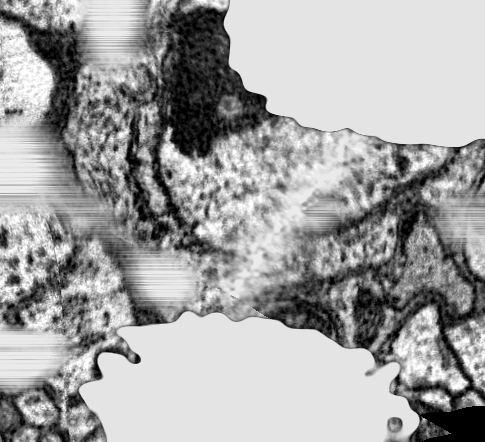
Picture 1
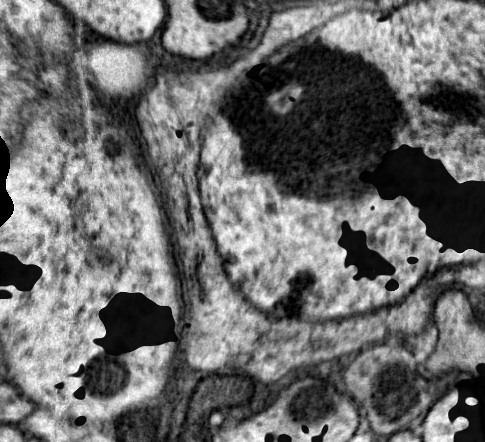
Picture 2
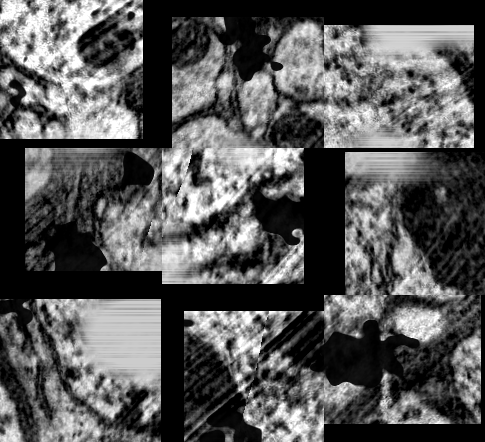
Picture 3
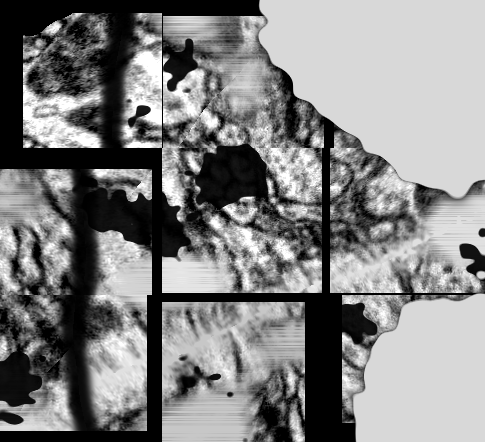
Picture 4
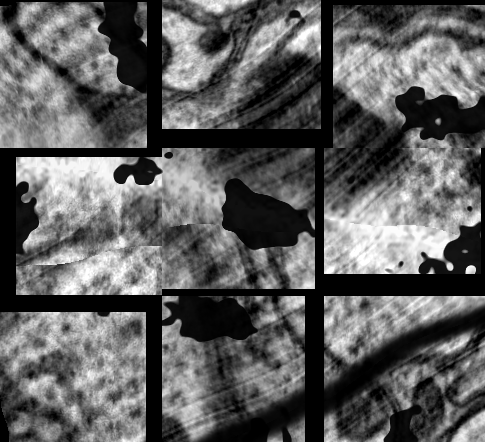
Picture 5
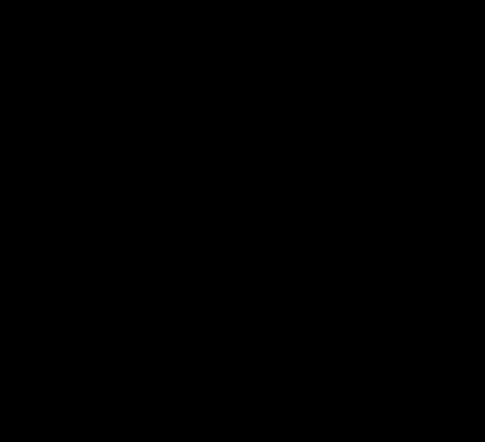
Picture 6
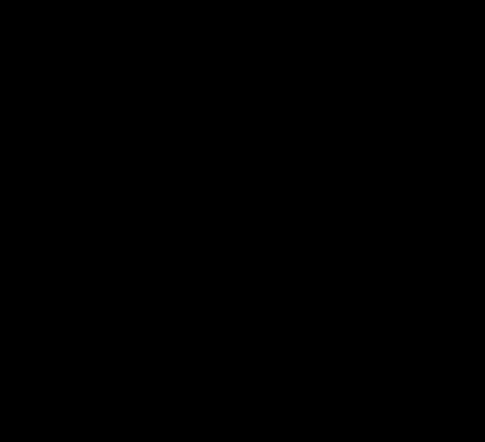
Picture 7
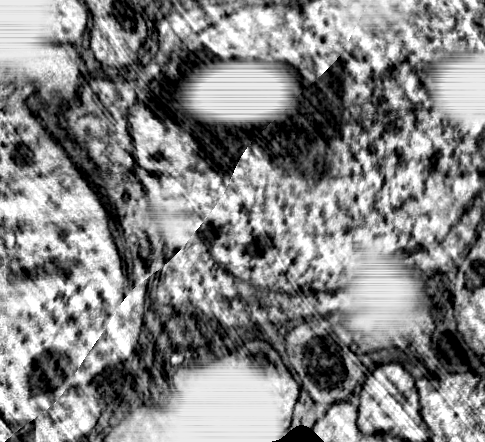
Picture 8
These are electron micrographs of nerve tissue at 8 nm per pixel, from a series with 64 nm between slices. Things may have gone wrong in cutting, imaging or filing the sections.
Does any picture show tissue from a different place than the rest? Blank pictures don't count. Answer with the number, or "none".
4

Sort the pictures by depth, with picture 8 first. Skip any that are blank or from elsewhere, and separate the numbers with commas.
8, 2, 3, 5, 1

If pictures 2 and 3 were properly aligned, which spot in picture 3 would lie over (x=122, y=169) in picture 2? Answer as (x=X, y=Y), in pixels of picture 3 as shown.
(x=431, y=417)

